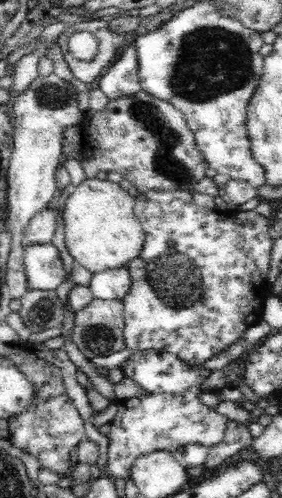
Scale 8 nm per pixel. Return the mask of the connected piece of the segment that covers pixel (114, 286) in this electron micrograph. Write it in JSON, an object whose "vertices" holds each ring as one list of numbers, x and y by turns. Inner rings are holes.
{"vertices":[[126,267,112,268,92,274,89,289,95,299,122,300,132,284,130,271]]}

